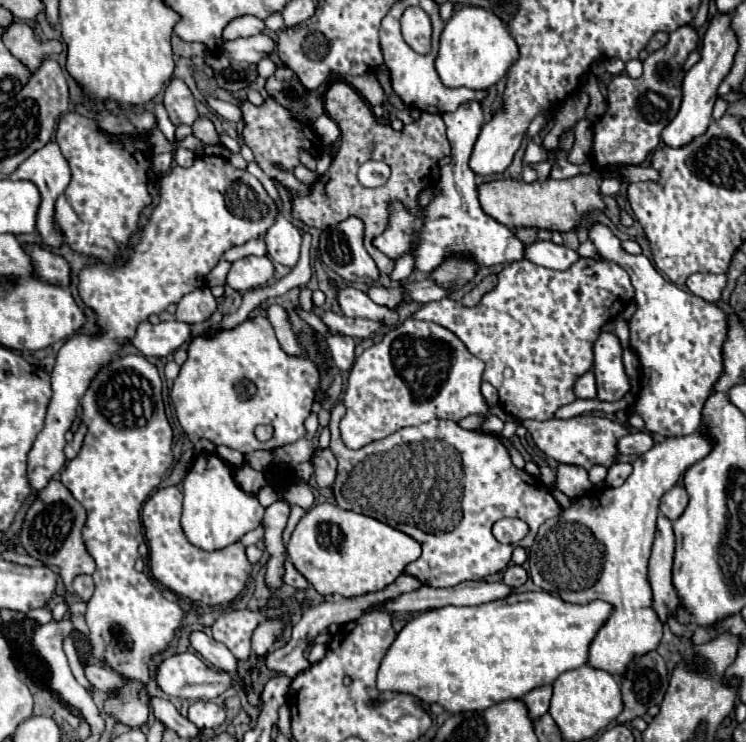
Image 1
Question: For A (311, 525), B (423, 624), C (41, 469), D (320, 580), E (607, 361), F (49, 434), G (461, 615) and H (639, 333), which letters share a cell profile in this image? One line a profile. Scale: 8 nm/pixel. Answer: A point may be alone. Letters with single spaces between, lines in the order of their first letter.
A D
B G
C F
E
H

